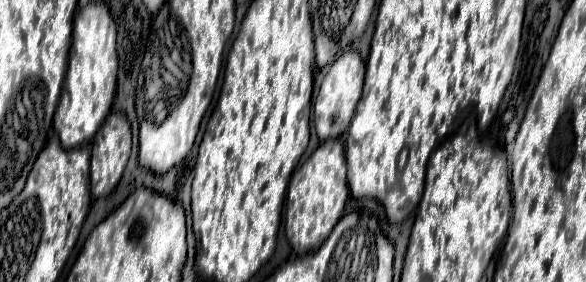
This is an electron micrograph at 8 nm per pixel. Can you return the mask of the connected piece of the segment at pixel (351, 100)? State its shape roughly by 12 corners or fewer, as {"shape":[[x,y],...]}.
{"shape":[[345,51],[313,105],[319,141],[339,137],[361,99],[365,63]]}

